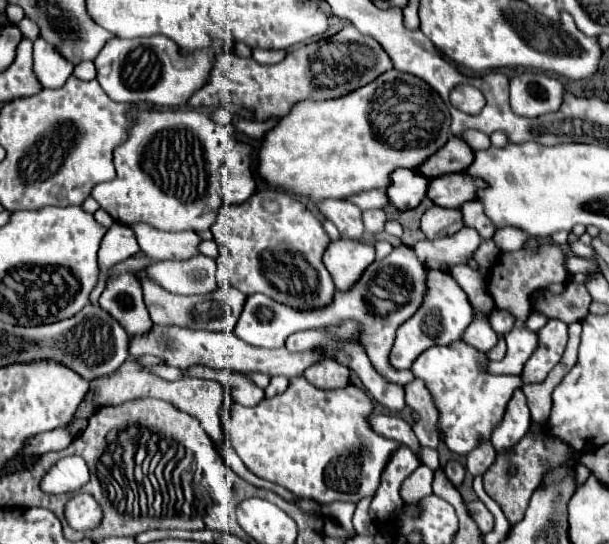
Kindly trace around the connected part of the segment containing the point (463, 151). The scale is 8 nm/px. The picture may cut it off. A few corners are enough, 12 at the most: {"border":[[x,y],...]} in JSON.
{"border":[[462,137],[448,143],[418,169],[434,179],[466,171],[474,149]]}

